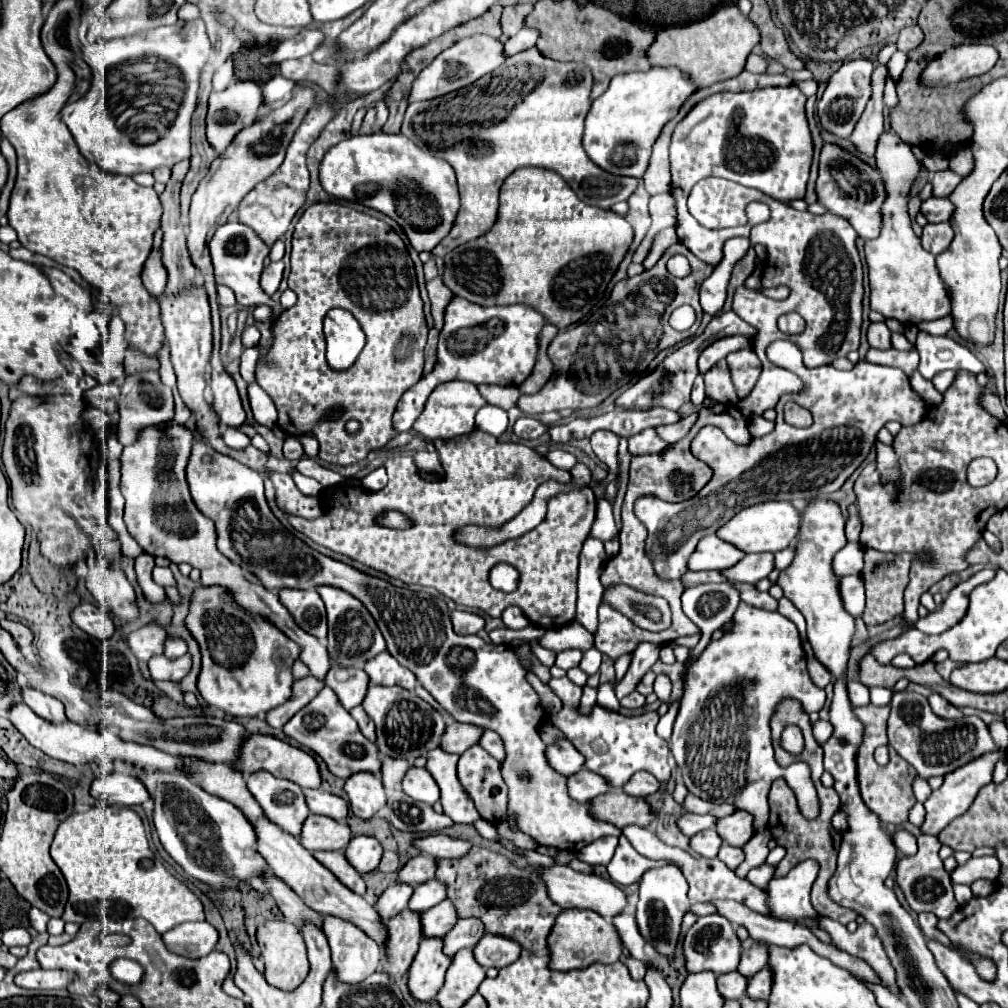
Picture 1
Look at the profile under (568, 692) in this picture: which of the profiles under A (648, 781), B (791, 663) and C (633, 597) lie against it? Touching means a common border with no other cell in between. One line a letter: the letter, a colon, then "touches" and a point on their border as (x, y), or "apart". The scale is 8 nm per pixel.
A: touches (642, 770)
B: touches (669, 750)
C: apart

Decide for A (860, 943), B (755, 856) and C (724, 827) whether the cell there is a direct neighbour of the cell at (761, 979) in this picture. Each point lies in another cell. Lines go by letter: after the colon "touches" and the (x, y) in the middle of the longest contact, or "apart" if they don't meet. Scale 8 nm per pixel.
A: apart
B: apart
C: apart

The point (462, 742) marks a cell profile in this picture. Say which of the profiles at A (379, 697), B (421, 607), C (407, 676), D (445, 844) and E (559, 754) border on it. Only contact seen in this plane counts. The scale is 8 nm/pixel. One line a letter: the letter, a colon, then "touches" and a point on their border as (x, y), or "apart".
A: touches (443, 733)
B: touches (469, 722)
C: apart
D: apart
E: apart

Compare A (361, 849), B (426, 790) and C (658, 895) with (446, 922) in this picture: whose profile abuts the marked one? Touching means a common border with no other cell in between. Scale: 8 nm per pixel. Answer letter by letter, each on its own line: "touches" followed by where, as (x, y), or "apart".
A: apart
B: apart
C: apart

